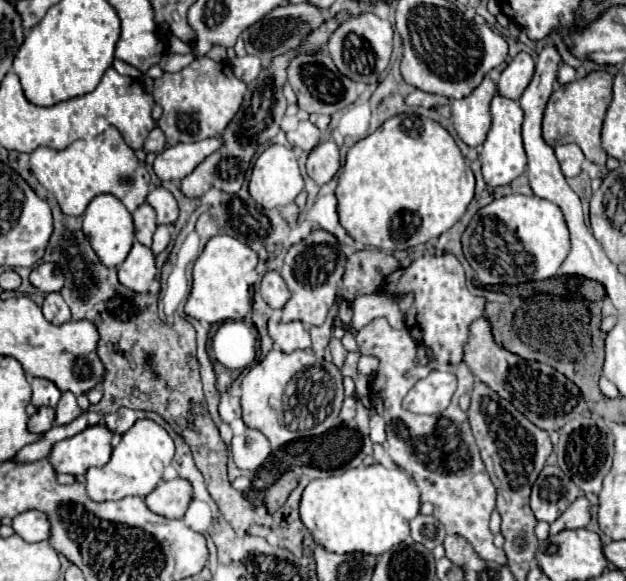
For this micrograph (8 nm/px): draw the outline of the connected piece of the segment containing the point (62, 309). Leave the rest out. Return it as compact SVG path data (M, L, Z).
M48 293L46 295L44 305L42 305L42 313L52 325L62 325L62 323L70 321L70 309L58 293Z

